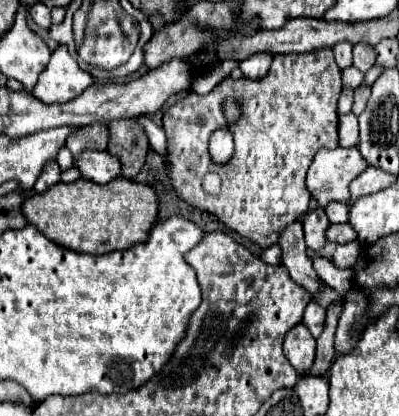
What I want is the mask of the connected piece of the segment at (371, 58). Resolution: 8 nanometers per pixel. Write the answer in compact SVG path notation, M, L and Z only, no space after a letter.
M357 43L353 47L353 67L357 67L361 73L367 73L375 63L375 53L371 45Z

